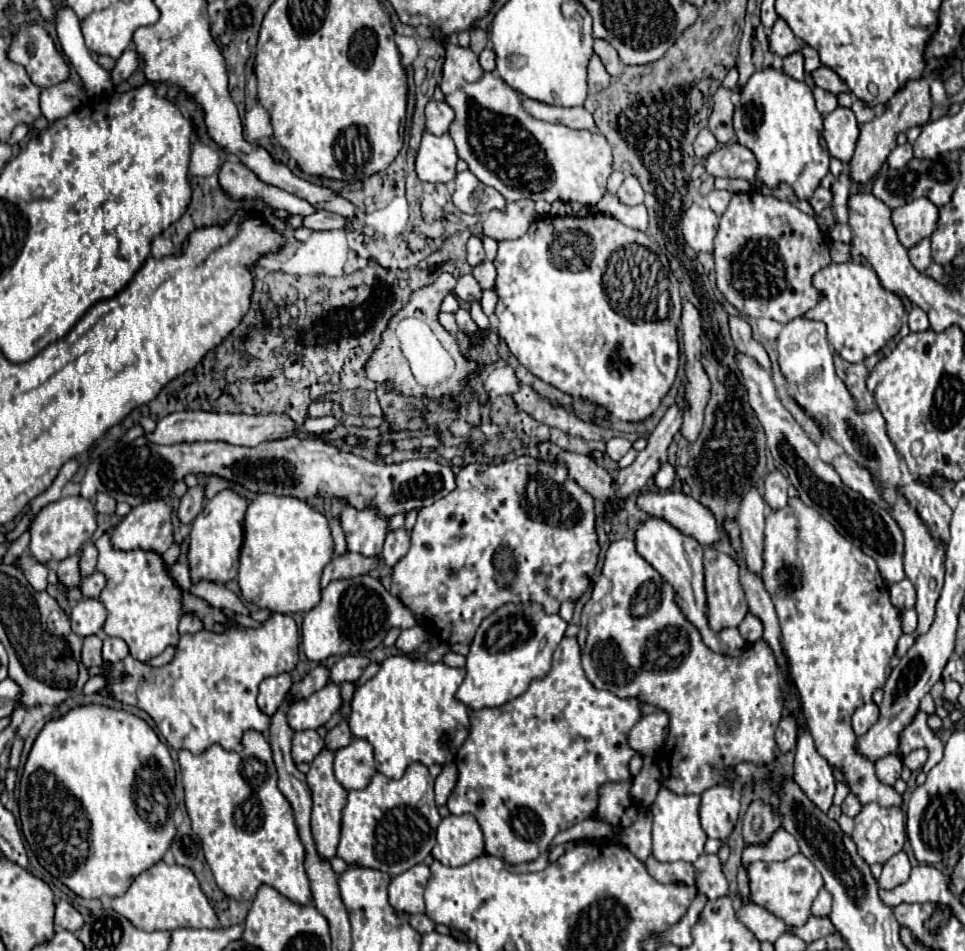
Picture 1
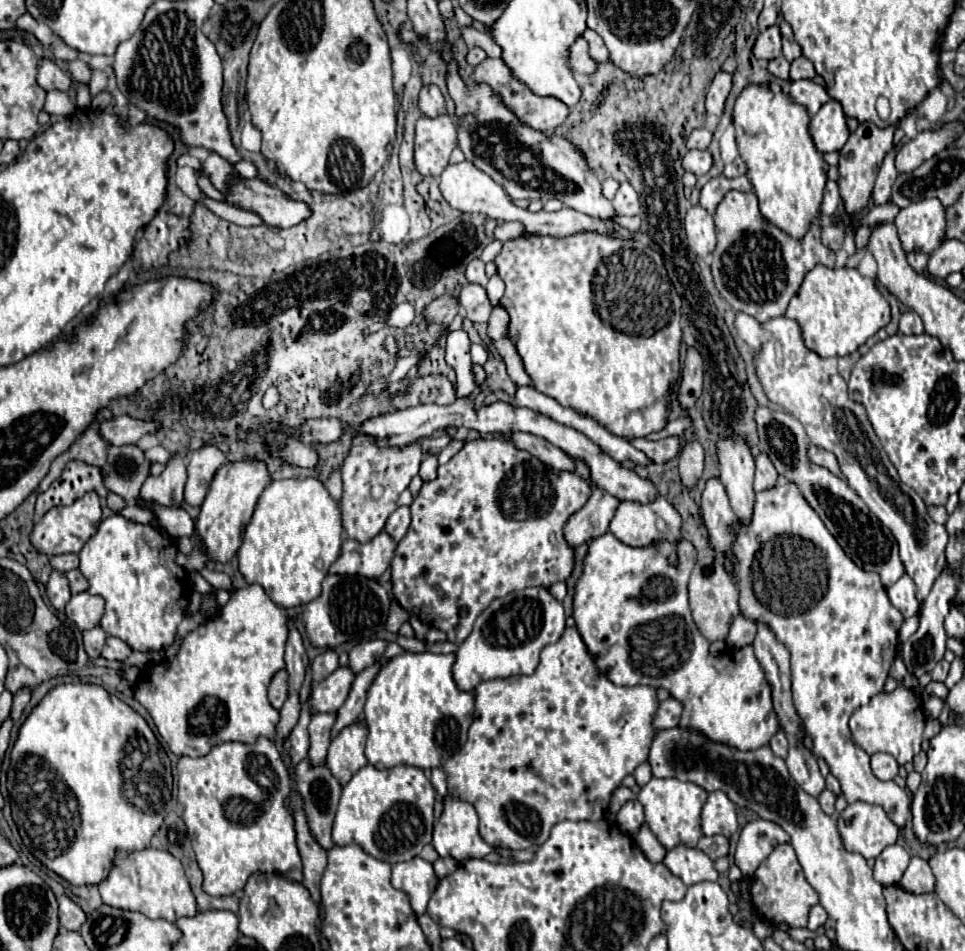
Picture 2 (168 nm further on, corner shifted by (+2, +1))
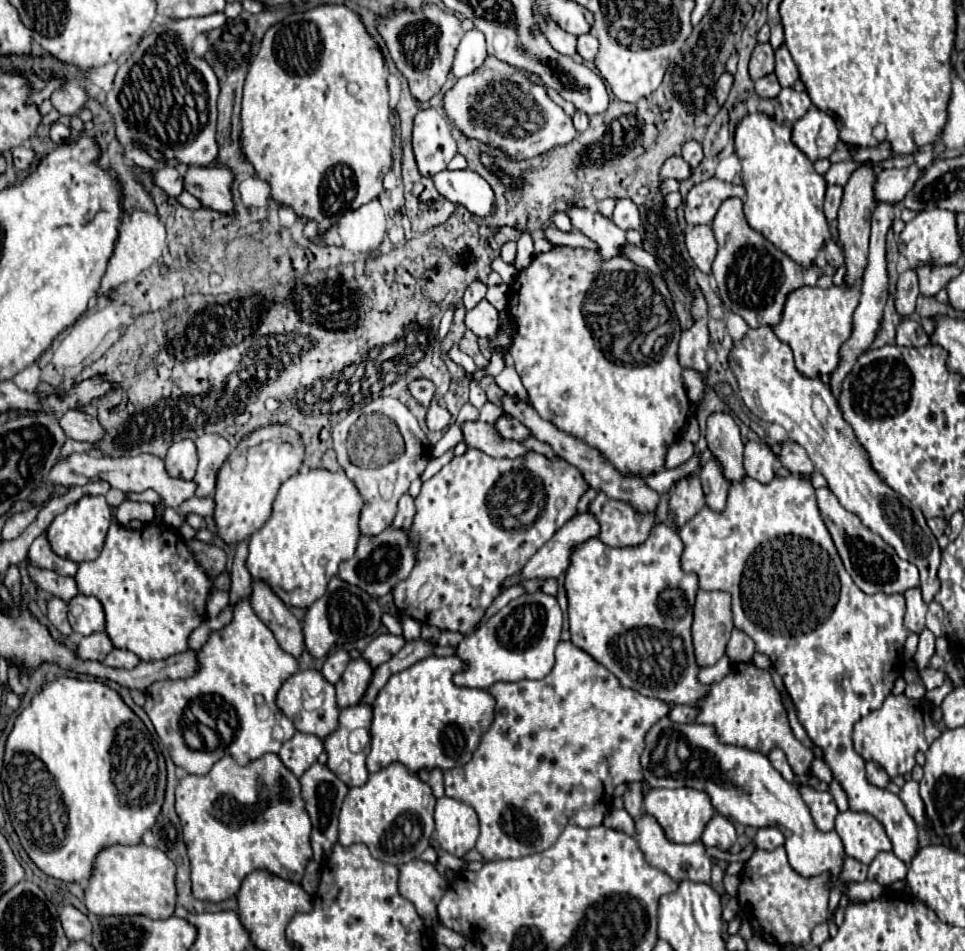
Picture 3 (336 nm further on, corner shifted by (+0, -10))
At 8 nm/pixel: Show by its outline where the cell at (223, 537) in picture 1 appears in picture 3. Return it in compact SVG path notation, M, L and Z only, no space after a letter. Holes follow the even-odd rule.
M287 425L261 427L245 437L237 449L231 451L217 475L215 489L215 525L217 535L225 545L237 545L249 539L271 515L273 499L283 481L293 477L303 461L303 443L299 435Z

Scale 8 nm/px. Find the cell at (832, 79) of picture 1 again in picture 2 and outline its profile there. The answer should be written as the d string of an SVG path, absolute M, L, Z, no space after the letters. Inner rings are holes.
M805 56L795 58L791 62L791 70L789 70L791 80L803 80L803 78L813 78L815 76L815 68L813 64L809 64L809 60Z

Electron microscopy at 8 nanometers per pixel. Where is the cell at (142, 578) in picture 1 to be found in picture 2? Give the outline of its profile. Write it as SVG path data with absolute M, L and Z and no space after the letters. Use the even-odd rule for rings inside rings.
M113 514L99 524L97 534L79 552L79 570L87 578L89 594L99 594L105 600L105 614L101 618L101 628L109 636L117 636L127 642L133 650L149 652L169 648L177 634L177 624L185 618L191 592L191 582L187 572L176 562L177 538L167 536L163 528L135 524L121 514Z

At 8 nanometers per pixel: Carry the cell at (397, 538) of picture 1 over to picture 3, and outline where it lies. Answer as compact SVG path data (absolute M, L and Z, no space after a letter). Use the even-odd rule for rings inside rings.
M405 493L399 501L399 509L397 509L397 515L393 519L393 529L409 529L411 523L413 523L413 517L415 517L415 505L413 505L413 499Z

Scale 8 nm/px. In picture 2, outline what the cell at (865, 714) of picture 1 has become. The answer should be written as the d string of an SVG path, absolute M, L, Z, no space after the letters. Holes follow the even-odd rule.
M897 686L893 692L879 692L877 696L873 696L869 704L857 708L857 712L853 712L849 720L849 728L855 744L861 746L867 754L887 752L903 766L911 762L915 754L921 752L925 722L927 720L923 714L921 700L917 698L917 692Z

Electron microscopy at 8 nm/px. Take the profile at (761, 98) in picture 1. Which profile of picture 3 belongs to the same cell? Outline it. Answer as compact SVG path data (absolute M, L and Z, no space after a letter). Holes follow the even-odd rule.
M763 113L745 115L735 129L735 153L743 165L741 177L747 189L743 209L747 223L795 263L811 267L829 235L829 225L823 215L827 183L807 155L791 141L791 127Z

